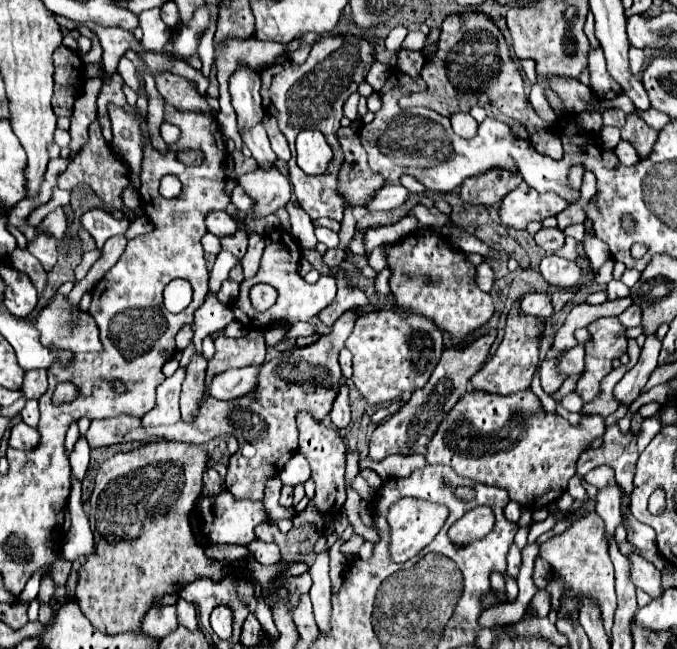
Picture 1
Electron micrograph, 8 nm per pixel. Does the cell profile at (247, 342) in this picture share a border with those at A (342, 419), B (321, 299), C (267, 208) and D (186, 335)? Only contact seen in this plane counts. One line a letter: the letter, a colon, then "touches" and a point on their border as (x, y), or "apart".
A: apart
B: touches (257, 328)
C: apart
D: apart

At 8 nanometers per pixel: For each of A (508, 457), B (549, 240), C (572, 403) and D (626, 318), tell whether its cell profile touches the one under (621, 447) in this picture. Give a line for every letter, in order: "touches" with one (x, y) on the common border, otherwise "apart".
A: touches (578, 460)
B: apart
C: apart
D: apart

